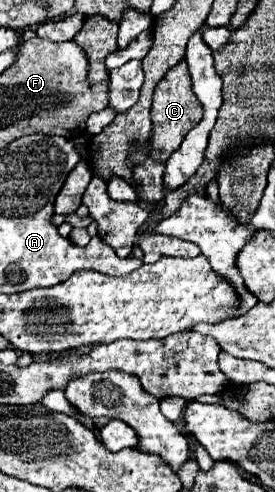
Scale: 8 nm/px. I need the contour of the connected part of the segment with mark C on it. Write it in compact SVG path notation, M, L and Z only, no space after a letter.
M181 60L177 66L173 66L165 78L157 84L155 94L153 94L153 106L151 106L151 120L153 120L153 150L155 158L159 162L165 162L183 142L187 132L203 118L203 108L197 100L197 96L191 90L191 76L187 70L187 62Z

